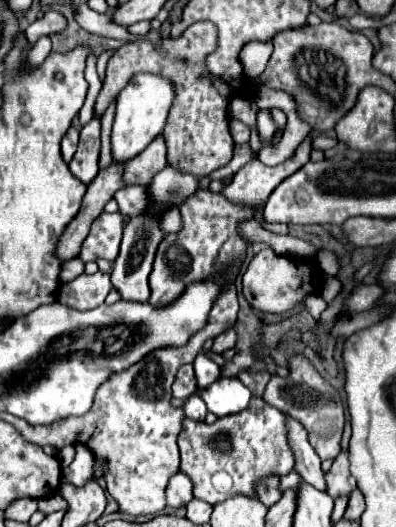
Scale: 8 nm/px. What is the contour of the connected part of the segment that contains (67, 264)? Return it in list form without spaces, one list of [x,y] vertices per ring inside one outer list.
[[[74,257],[74,259],[70,259],[70,261],[62,261],[58,281],[60,281],[60,283],[68,283],[68,281],[76,279],[82,271],[84,271],[84,263],[82,263],[78,257]]]

